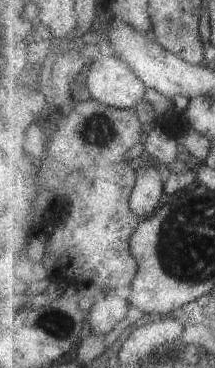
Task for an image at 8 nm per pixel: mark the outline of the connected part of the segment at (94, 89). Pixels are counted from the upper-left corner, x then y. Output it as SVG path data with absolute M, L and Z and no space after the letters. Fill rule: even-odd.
M116 54L99 57L90 66L87 85L91 98L110 107L131 108L143 103L147 83L126 60Z

